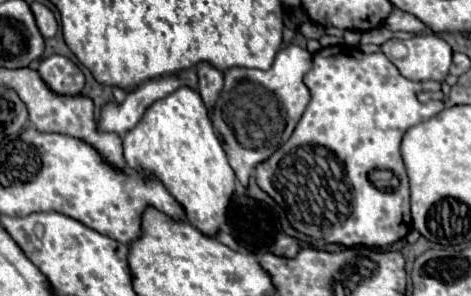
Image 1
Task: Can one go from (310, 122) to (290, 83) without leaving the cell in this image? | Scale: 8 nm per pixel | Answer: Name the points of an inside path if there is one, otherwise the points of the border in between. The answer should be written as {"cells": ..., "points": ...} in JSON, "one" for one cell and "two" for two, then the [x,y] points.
{"cells":"two","points":[[269,158],[282,144],[285,144],[290,139],[302,114],[304,114],[310,103],[310,91],[306,88],[303,77],[312,68],[313,55]]}

